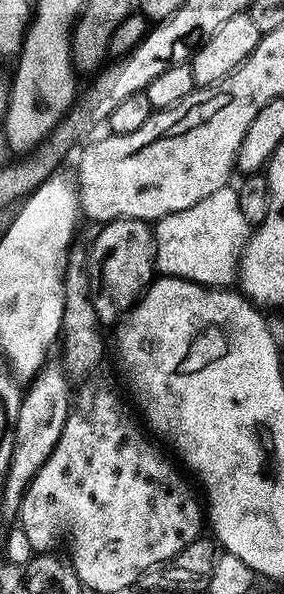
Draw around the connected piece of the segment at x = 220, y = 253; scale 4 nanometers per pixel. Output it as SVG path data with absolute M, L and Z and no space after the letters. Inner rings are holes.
M232 186L213 191L187 210L166 215L155 223L154 229L159 271L199 282L235 281L252 235L252 225L241 213L237 189Z

